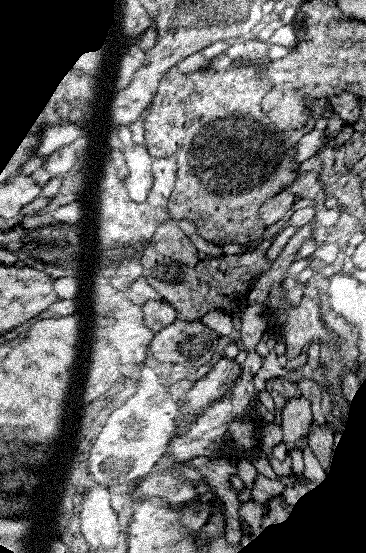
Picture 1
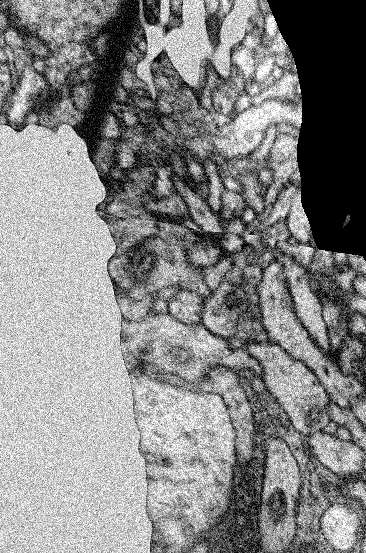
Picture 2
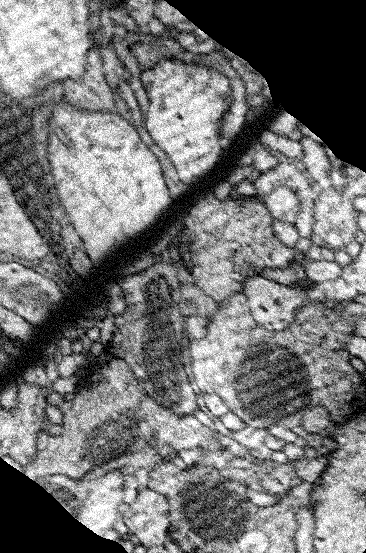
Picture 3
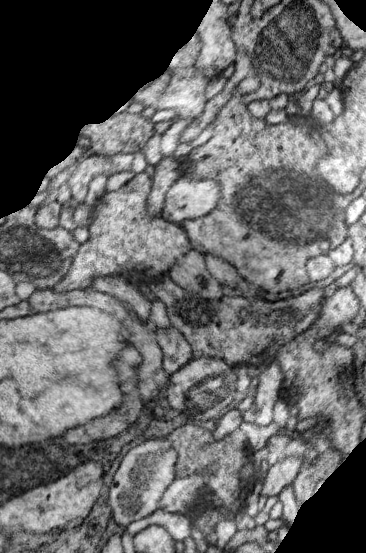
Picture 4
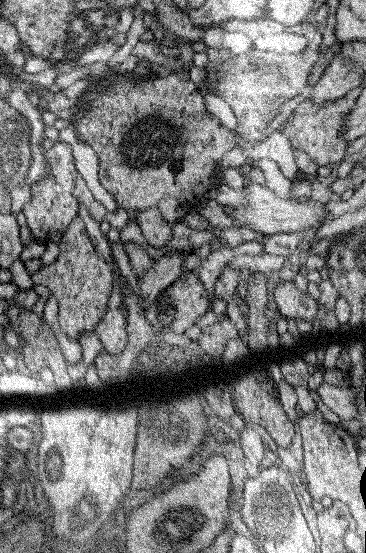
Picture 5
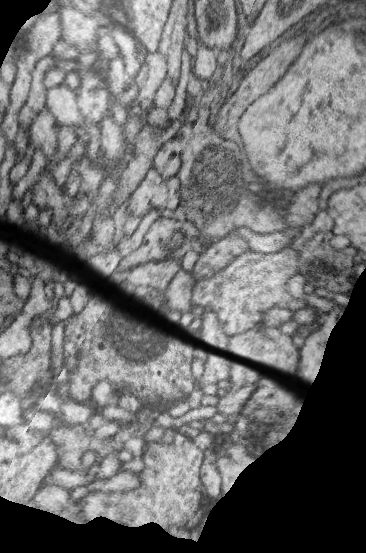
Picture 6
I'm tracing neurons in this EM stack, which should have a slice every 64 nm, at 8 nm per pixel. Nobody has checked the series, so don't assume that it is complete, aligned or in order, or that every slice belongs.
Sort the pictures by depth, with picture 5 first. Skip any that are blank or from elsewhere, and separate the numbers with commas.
5, 6, 2, 1, 4, 3

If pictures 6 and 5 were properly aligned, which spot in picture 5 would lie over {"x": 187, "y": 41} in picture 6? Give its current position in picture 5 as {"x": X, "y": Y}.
{"x": 283, "y": 464}

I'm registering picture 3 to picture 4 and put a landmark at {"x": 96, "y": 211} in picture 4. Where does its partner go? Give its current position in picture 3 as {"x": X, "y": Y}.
{"x": 247, "y": 204}

